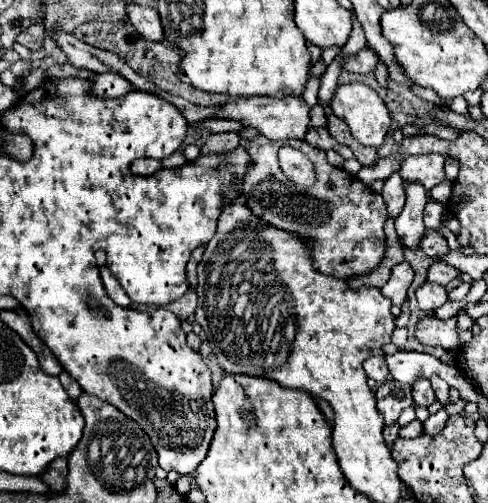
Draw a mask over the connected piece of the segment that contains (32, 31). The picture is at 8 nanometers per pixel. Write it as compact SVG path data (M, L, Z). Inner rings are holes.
M32 24L32 26L28 26L26 30L22 30L22 32L16 36L16 40L18 40L22 46L30 48L30 50L38 50L38 48L42 48L46 36L48 36L48 32L46 32L44 24Z

